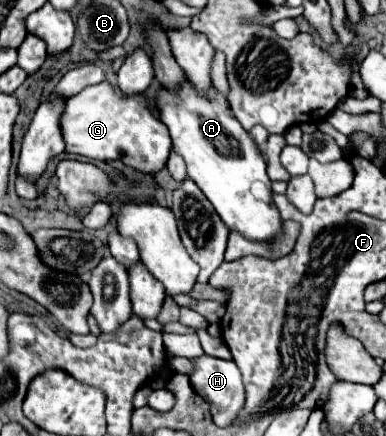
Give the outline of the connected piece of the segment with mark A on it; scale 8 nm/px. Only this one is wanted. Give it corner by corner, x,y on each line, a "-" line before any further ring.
189,83
177,93
163,89
155,99
161,111
161,121
171,131
173,147
187,163
187,175
207,195
229,231
259,243
279,237
283,233
283,219
273,205
271,179
265,171
265,159
251,135
229,113
227,97
213,89
209,91
209,101
201,99

